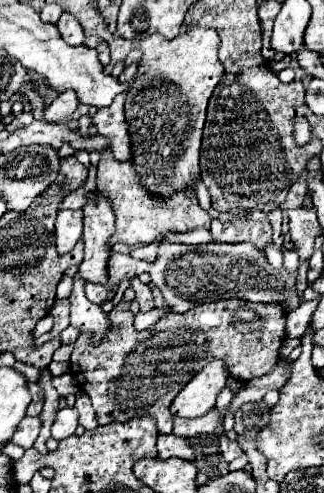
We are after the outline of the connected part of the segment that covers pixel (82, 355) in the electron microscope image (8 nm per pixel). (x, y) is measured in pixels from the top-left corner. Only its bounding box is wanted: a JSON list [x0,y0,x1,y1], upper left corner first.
[69,299,285,433]

